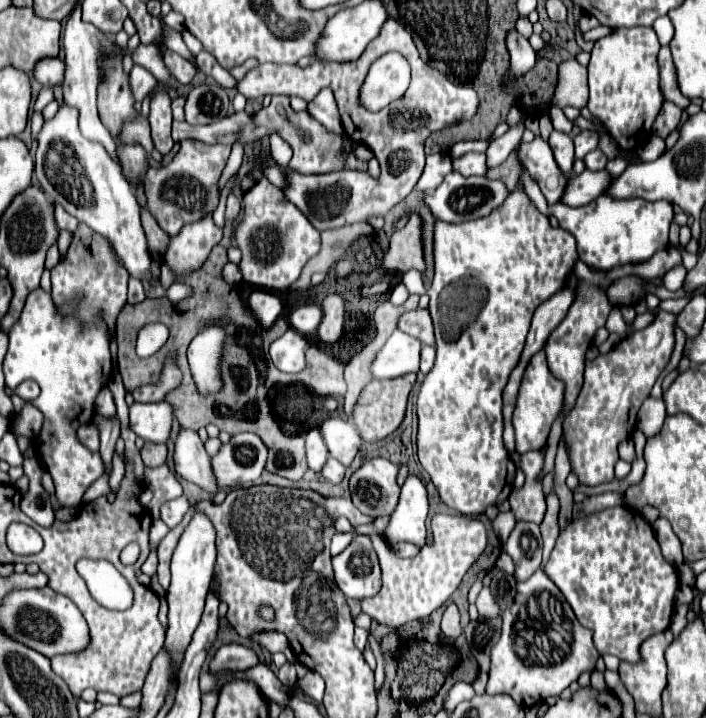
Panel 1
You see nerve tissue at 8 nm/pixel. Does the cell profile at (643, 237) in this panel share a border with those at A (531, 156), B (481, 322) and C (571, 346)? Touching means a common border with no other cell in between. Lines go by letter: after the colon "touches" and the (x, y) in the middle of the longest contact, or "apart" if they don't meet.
A: touches (538, 185)
B: touches (533, 201)
C: touches (633, 262)

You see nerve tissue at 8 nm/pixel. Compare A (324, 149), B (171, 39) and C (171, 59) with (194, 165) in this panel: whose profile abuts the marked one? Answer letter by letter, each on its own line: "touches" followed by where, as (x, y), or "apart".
A: touches (204, 141)
B: apart
C: apart

